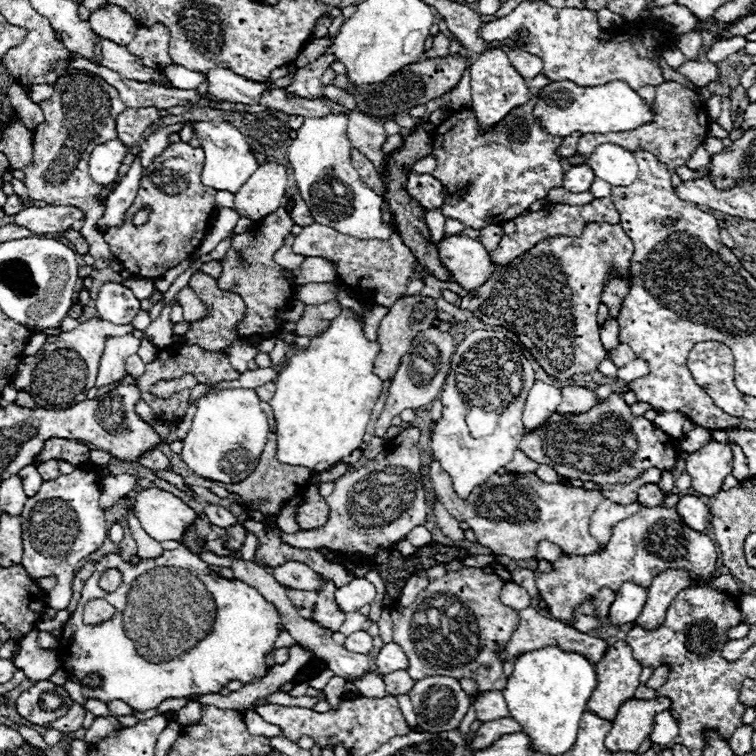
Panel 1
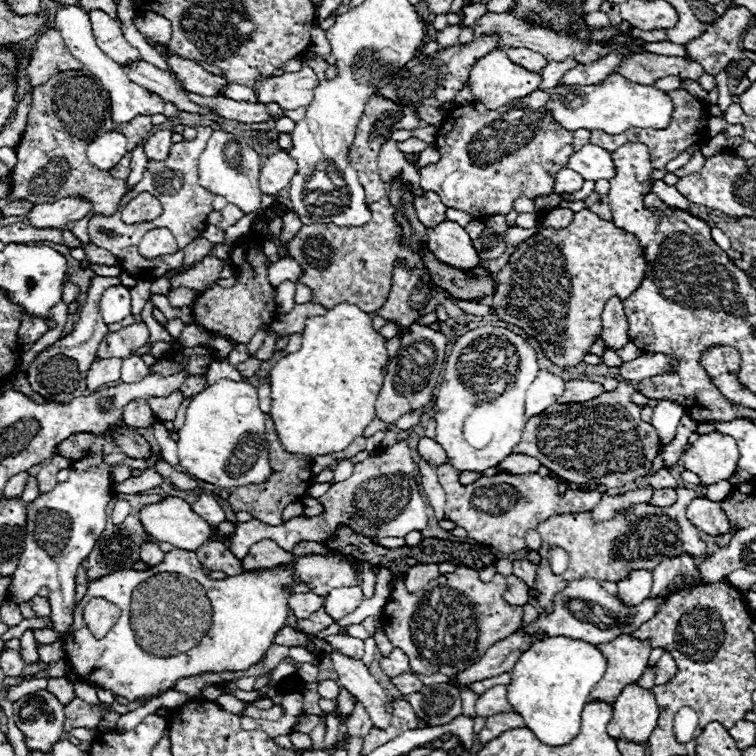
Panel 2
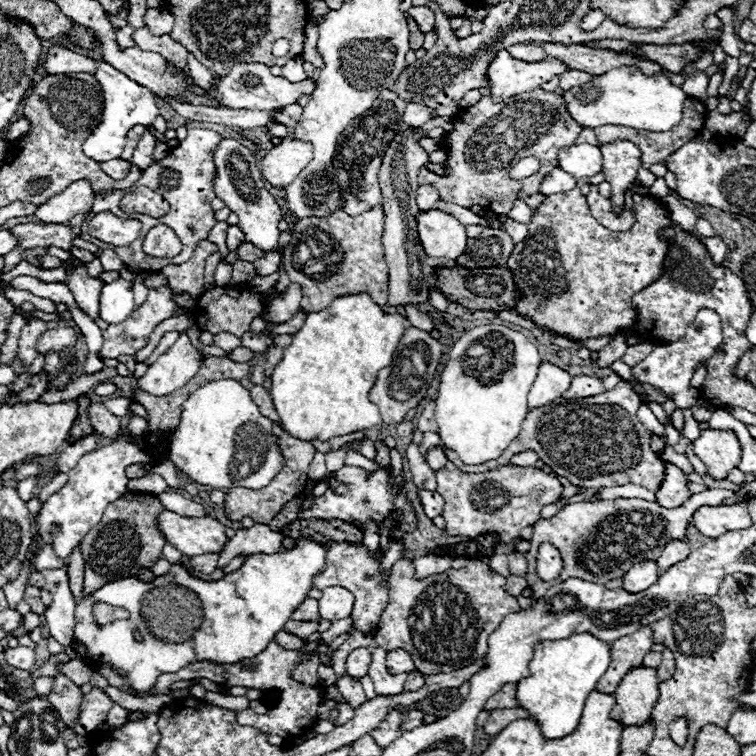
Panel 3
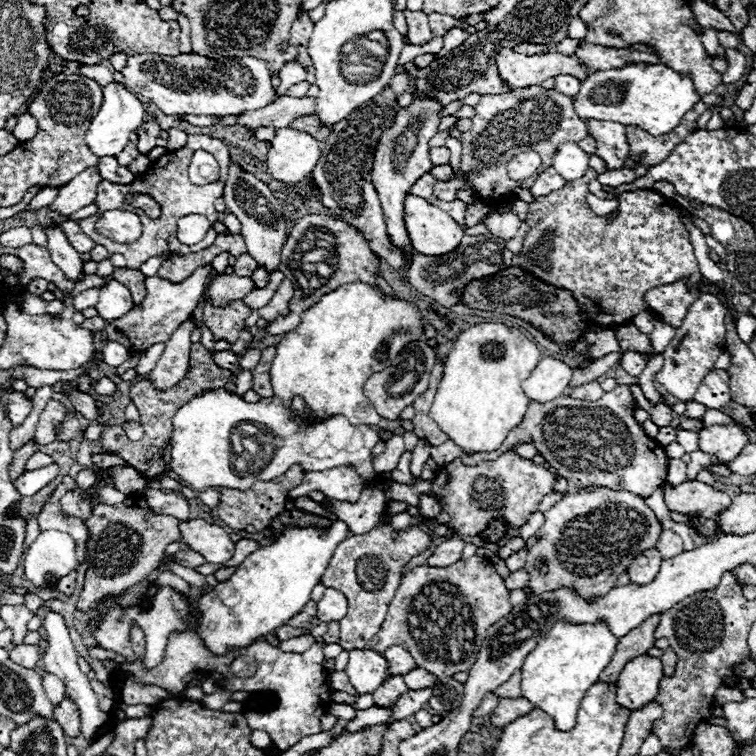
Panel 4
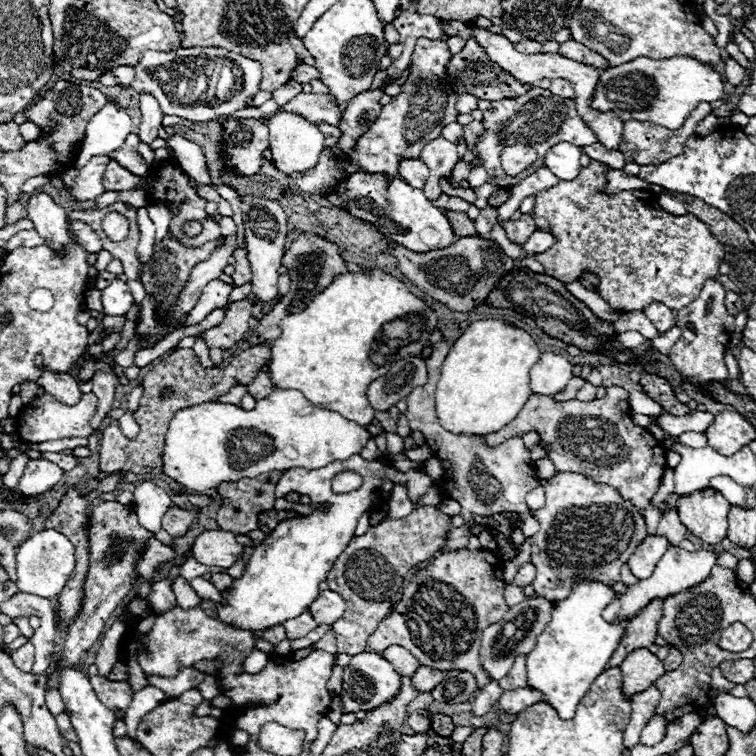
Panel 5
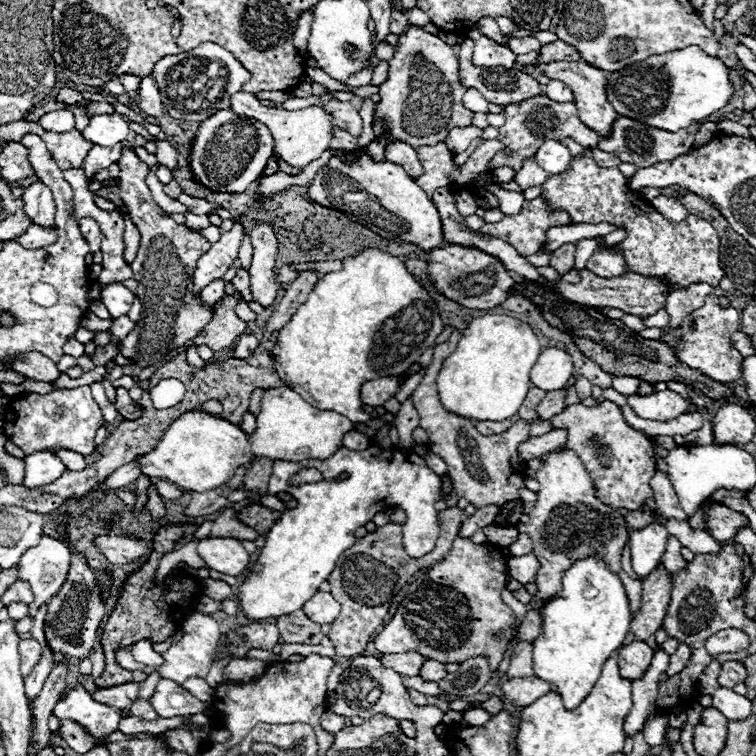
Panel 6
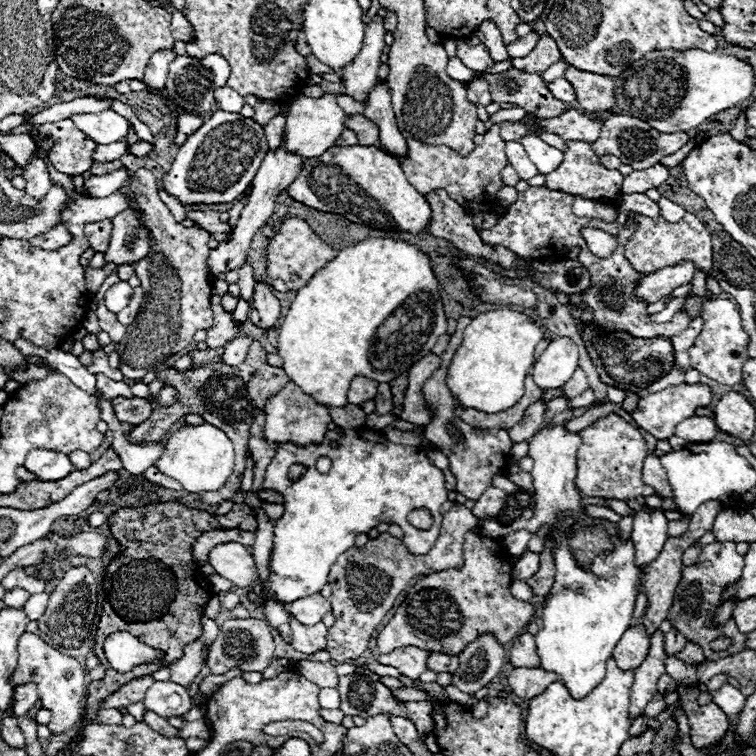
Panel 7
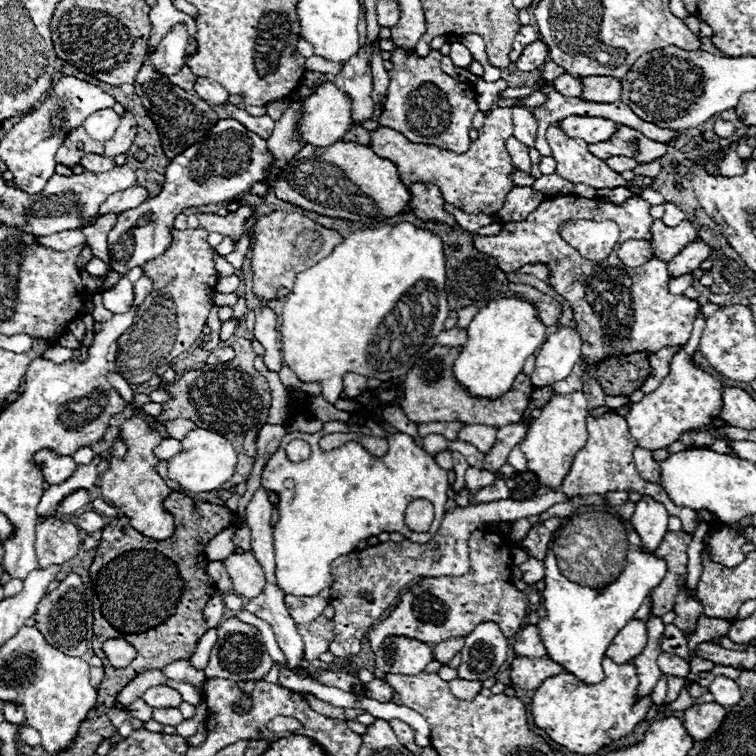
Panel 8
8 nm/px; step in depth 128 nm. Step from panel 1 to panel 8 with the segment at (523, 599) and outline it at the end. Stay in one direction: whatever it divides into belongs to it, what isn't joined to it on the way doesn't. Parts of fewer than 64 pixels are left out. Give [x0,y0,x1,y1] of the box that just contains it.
[520,558,544,584]

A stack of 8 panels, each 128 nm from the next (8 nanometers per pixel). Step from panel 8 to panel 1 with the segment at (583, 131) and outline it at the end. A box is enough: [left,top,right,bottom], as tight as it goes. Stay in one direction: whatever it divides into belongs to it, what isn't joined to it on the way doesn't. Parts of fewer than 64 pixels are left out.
[434,98,564,230]

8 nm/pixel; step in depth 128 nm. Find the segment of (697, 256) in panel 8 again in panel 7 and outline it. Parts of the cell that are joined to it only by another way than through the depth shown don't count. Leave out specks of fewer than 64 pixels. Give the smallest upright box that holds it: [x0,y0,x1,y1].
[636,262,696,304]

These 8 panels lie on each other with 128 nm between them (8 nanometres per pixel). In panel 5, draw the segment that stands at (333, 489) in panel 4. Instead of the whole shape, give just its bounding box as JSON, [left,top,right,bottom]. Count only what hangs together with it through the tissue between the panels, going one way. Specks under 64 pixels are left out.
[216,456,434,630]

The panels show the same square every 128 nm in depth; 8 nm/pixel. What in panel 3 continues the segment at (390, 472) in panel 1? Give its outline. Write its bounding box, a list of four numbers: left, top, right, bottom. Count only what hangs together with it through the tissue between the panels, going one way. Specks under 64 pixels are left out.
[218,450,416,568]

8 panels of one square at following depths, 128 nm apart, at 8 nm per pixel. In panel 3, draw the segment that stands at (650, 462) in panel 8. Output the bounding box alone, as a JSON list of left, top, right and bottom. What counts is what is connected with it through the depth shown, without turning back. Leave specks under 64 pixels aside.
[658,540,690,574]

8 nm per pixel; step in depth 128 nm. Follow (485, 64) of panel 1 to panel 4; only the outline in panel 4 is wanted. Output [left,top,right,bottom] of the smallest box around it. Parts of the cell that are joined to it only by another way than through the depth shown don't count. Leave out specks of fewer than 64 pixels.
[496,48,590,88]

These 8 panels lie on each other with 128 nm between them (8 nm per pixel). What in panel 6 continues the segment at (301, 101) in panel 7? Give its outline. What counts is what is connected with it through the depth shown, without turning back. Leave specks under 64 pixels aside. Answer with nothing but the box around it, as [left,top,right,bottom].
[230,92,334,168]

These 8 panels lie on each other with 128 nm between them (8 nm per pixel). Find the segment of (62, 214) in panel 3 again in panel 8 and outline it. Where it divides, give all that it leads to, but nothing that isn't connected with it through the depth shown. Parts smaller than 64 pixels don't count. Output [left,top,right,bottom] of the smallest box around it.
[104,110,138,158]

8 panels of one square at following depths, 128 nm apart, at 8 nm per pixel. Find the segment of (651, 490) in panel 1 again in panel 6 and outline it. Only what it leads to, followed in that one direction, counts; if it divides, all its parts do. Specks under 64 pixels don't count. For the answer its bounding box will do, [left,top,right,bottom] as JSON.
[706,504,750,542]

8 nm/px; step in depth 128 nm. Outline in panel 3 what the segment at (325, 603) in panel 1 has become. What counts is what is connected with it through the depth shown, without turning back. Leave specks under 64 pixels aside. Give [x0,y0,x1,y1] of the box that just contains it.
[284,620,318,638]

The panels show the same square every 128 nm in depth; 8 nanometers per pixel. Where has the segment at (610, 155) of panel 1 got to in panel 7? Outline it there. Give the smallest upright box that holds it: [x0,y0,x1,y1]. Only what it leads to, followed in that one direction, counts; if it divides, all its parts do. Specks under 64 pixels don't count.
[520,134,562,174]

